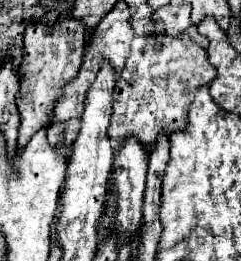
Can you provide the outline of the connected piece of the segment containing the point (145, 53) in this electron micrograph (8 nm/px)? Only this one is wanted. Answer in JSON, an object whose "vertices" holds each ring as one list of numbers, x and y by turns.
{"vertices":[[155,33,133,37,131,53,127,57,125,67,121,69,121,75,119,75,119,79,115,83,115,91,113,91,113,117,111,117,111,129,109,129,113,149,117,149,131,135,139,143,149,147,155,143,155,139,161,131,165,131,169,135,175,129,181,129,183,121,187,121,187,109,193,101,195,87,209,85,215,79,215,75,217,75,217,71,209,63,205,49,201,49,195,41,191,41,187,37,187,33,183,33,183,39,171,37,171,35,155,35]]}

